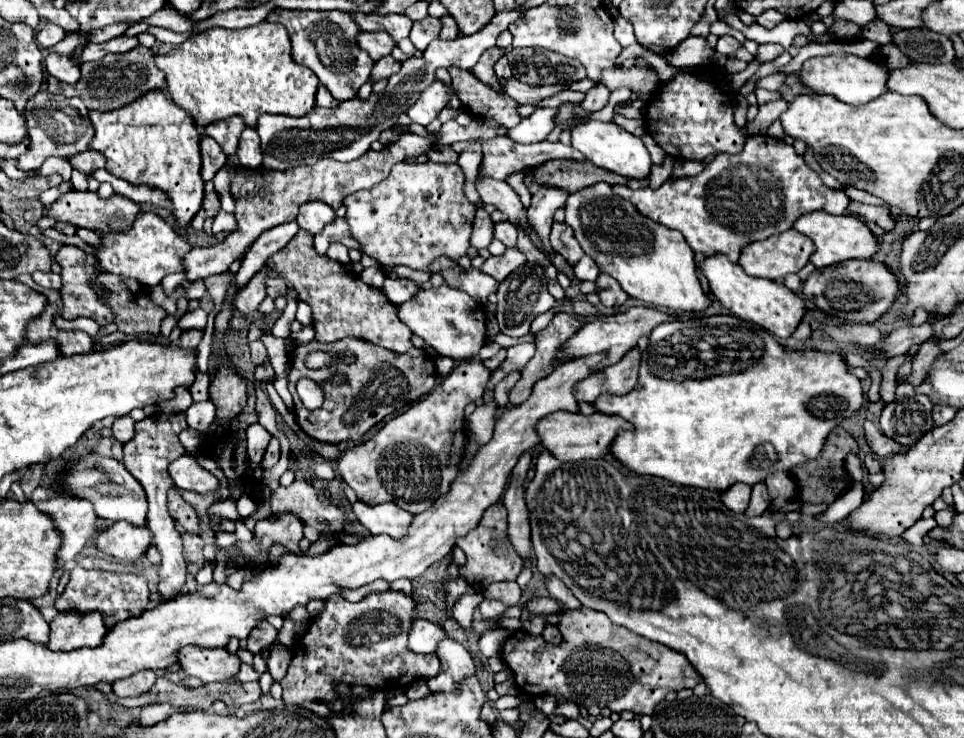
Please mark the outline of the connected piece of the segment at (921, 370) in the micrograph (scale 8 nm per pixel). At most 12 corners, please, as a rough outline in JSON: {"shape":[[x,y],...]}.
{"shape":[[936,339],[922,343],[904,383],[922,385],[942,351]]}

